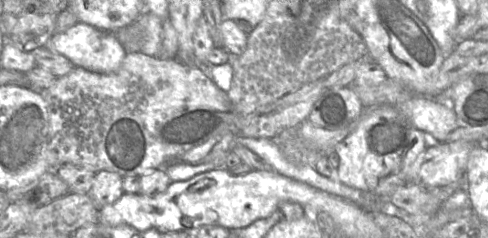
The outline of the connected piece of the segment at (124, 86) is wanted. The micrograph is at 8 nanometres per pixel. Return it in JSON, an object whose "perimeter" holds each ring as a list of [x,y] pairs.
{"perimeter":[[[129,52],[115,72],[98,73],[75,66],[67,75],[57,77],[50,87],[40,90],[49,114],[47,161],[52,170],[63,164],[73,164],[94,173],[109,171],[121,177],[142,176],[165,168],[169,163],[181,163],[173,161],[222,131],[232,131],[236,136],[274,139],[281,132],[293,130],[304,122],[326,90],[323,80],[317,80],[243,116],[232,110],[227,92],[221,90],[199,65],[186,64],[178,58],[155,58]]]}

